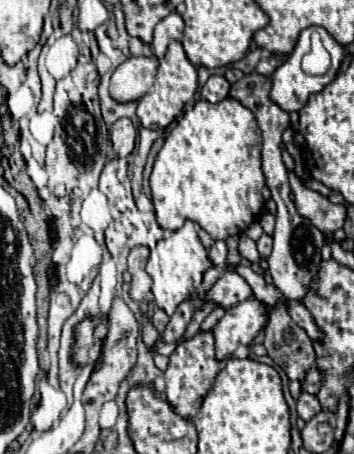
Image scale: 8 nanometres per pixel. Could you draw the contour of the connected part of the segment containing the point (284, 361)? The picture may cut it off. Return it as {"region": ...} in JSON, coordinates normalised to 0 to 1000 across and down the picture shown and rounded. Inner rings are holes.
{"region":[[[768,678],[763,709],[746,727],[746,767],[751,767],[757,784],[774,793],[774,802],[785,802],[819,837],[847,837],[870,819],[870,811],[887,806],[887,797],[893,797],[881,749],[870,744],[870,736],[847,718],[836,718],[825,709],[814,687],[797,678]]]}

